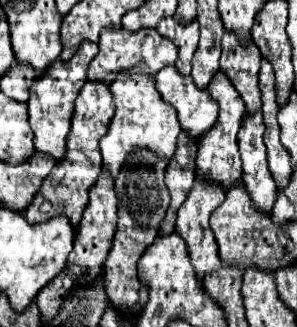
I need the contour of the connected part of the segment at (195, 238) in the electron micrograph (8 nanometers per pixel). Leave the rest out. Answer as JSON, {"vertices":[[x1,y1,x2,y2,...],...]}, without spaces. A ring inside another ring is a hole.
{"vertices":[[195,179,193,187,191,187,191,191,187,195,187,199,183,201,183,205,179,207,179,213,177,213,177,225,175,225,175,229,177,229,177,233,187,243,189,257,191,257,191,263,193,263,195,273,197,273,199,279,203,279,205,273,209,273,209,271,215,271,215,269,219,271,221,269,221,265,219,265,221,263,221,259,219,259,219,247,217,247,217,241,215,241,215,237,211,233,211,227,209,227,209,215,211,215,211,211,215,211,223,203,223,199,225,199,225,193,219,191,217,187,219,185,207,185,207,181]]}

